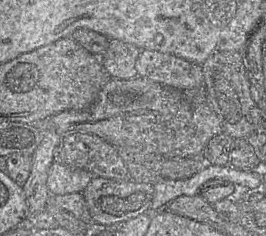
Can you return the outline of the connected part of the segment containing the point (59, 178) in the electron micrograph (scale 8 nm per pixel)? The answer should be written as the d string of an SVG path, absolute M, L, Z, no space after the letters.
M54 162L49 169L47 187L50 196L81 193L93 177L86 170Z

